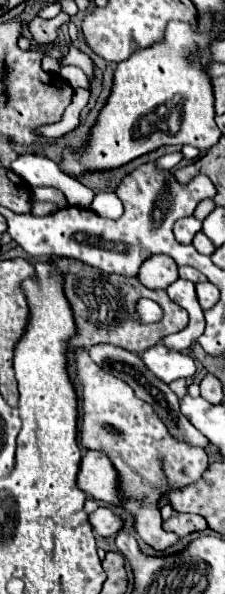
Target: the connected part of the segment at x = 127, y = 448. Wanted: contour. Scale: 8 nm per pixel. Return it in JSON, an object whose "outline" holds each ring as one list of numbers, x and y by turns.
{"outline":[[77,349,77,367,79,381,83,385,83,423,81,423,81,443,87,449,101,451,113,459,117,471,121,471,121,479,125,479,125,487,133,491,133,495,149,495,145,503,129,503,125,511,135,517,135,531,139,537,151,545,155,551,165,551,179,541,177,535,163,531,161,513,157,509,157,495,161,495,161,479,169,483,169,487,185,487,201,475,207,467,207,453,203,447,193,447,181,439,175,439,165,423,155,415,149,403,141,401,133,389,105,373,99,365,95,365,85,349]]}

